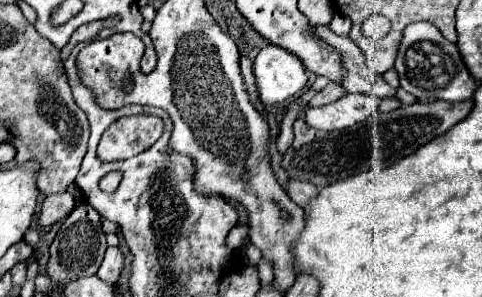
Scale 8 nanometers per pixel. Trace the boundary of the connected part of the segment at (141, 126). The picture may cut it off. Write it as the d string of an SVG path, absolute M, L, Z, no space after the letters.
M153 115L121 117L101 137L97 155L105 161L127 159L149 149L163 131L163 121Z

